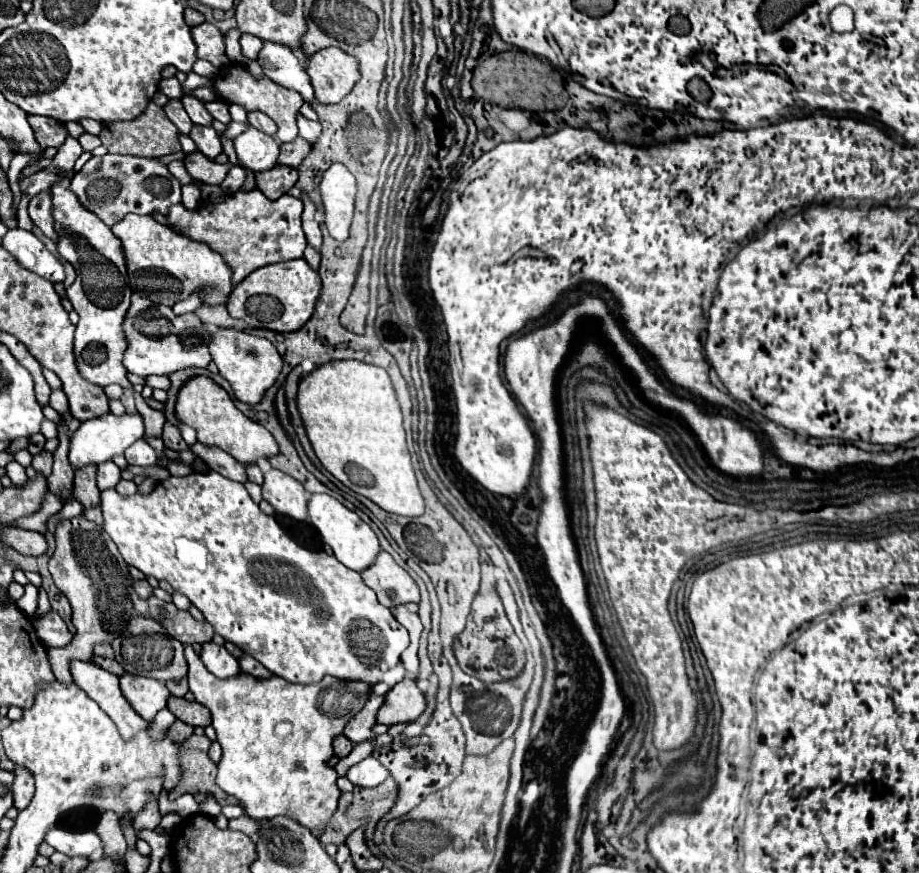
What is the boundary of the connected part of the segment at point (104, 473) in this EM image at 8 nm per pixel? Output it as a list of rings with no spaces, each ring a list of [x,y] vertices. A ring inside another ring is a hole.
[[[105,461],[103,465],[99,465],[99,469],[97,469],[97,487],[99,487],[99,491],[113,489],[119,481],[121,481],[121,471],[113,461]]]

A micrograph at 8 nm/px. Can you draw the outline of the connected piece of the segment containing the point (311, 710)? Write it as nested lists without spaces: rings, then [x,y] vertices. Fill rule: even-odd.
[[[189,645],[185,647],[185,657],[189,663],[189,689],[195,695],[195,701],[211,711],[211,725],[217,741],[221,743],[221,749],[227,751],[218,764],[217,785],[239,799],[239,805],[247,817],[255,821],[269,821],[273,817],[287,815],[319,837],[335,813],[341,795],[337,789],[337,771],[327,765],[333,757],[333,739],[343,735],[345,725],[363,709],[365,701],[371,697],[371,685],[363,681],[341,681],[329,675],[311,685],[289,683],[275,675],[269,679],[255,679],[247,673],[239,673],[233,679],[219,679],[207,671],[203,661]]]

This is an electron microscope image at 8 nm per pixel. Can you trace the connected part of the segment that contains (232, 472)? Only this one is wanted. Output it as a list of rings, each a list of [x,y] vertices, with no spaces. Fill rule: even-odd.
[[[195,443],[193,453],[197,457],[201,457],[209,467],[219,471],[223,477],[227,477],[231,481],[239,481],[239,483],[247,481],[245,467],[237,459],[233,459],[229,453],[225,453],[223,449],[213,449],[213,447],[205,447],[201,443]]]

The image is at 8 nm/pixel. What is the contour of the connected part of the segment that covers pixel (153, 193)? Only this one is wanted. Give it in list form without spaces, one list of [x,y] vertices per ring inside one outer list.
[[[107,153],[103,157],[91,157],[83,165],[83,169],[73,177],[69,189],[77,195],[79,203],[87,211],[95,213],[109,227],[119,223],[127,213],[139,215],[159,213],[167,217],[169,207],[181,203],[181,183],[169,173],[165,163],[157,159],[131,155]]]

